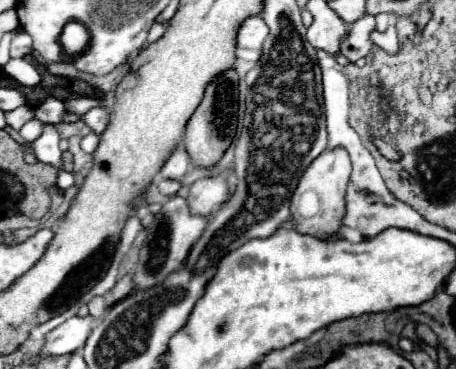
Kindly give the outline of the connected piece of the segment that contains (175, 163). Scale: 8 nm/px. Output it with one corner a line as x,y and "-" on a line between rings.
182,146
176,148
176,152
172,152
172,156
166,160
164,168
160,170
160,178
164,180
182,180
188,172
190,172
192,164
188,160
188,154
184,152

